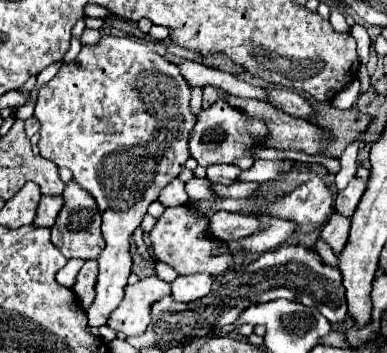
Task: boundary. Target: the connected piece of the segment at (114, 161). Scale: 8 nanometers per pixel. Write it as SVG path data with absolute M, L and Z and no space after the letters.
M103 36L97 46L83 46L73 62L61 64L55 78L39 90L35 116L41 122L41 156L57 166L67 166L73 172L75 182L93 194L103 216L101 230L107 246L95 258L99 266L95 286L97 296L87 312L89 326L103 326L107 324L109 314L121 304L131 274L131 234L139 228L147 214L147 206L157 200L159 192L173 178L179 176L189 158L187 142L195 126L195 114L189 108L189 84L173 62L155 54L149 46L131 38Z

